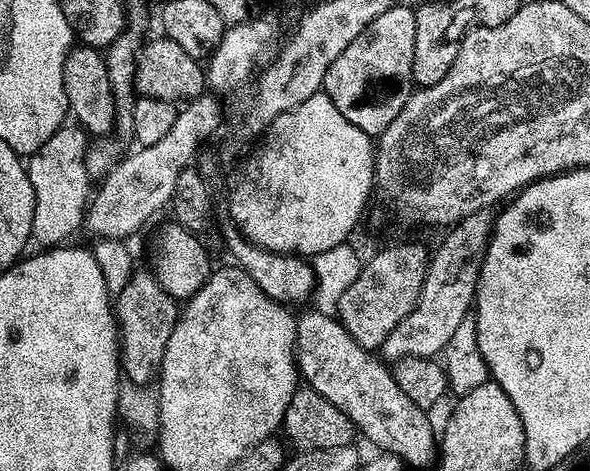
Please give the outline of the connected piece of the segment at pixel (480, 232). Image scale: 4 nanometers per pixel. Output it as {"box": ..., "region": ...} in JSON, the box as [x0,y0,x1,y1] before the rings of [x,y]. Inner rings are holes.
{"box":[381,210,492,361],"region":[[[485,210],[465,217],[448,230],[451,232],[440,241],[439,248],[430,256],[427,280],[413,313],[409,313],[409,317],[405,317],[405,321],[401,321],[397,329],[393,329],[389,337],[385,337],[381,348],[384,360],[394,361],[410,355],[430,359],[438,356],[438,351],[439,354],[446,352],[449,337],[453,337],[457,325],[461,325],[463,318],[472,314],[475,290],[479,284],[483,258],[491,240],[492,226],[492,212]]]}

